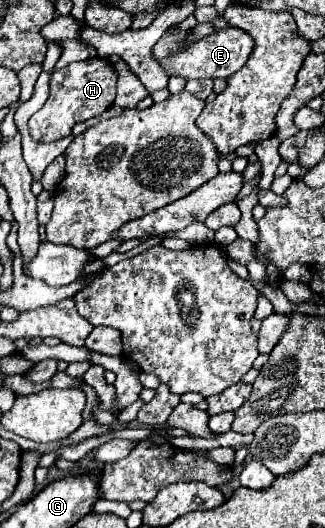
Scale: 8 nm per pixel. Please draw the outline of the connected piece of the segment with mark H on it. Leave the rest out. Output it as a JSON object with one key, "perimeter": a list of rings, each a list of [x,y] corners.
{"perimeter":[[[92,58],[84,62],[72,62],[52,72],[50,96],[46,104],[28,120],[28,132],[36,142],[54,142],[70,134],[74,124],[94,118],[108,110],[116,98],[116,72],[110,60]]]}

